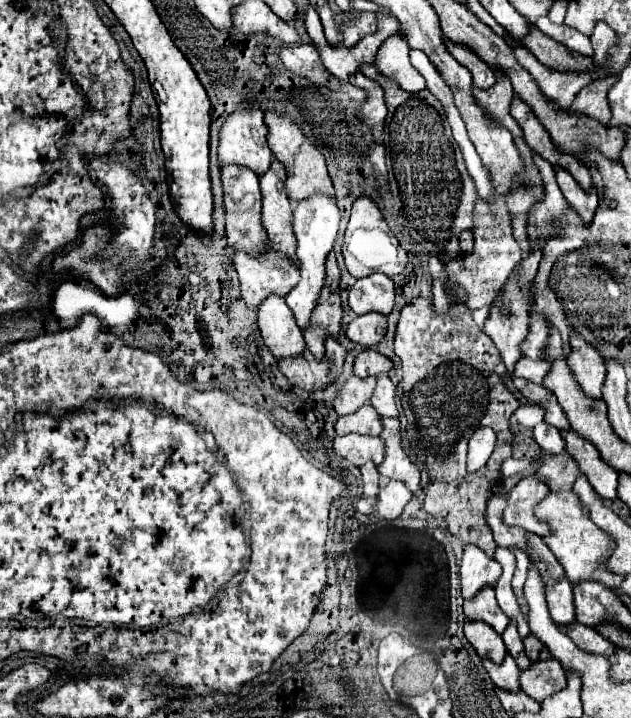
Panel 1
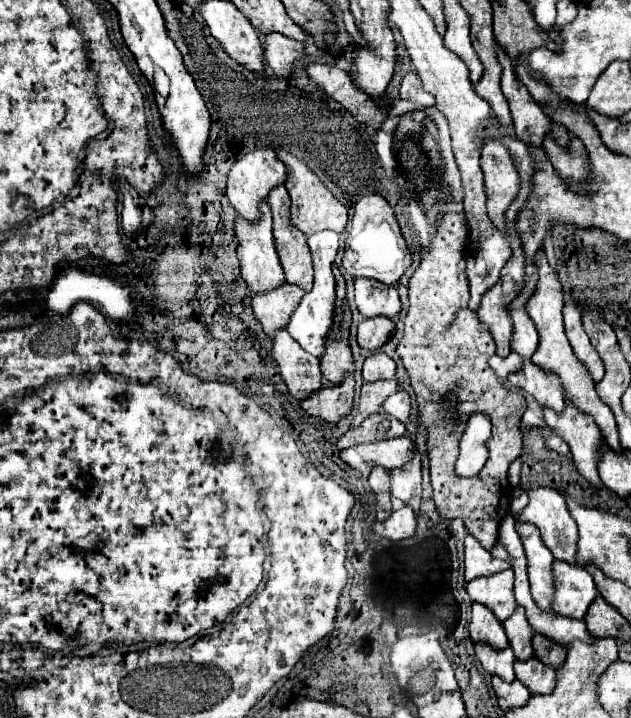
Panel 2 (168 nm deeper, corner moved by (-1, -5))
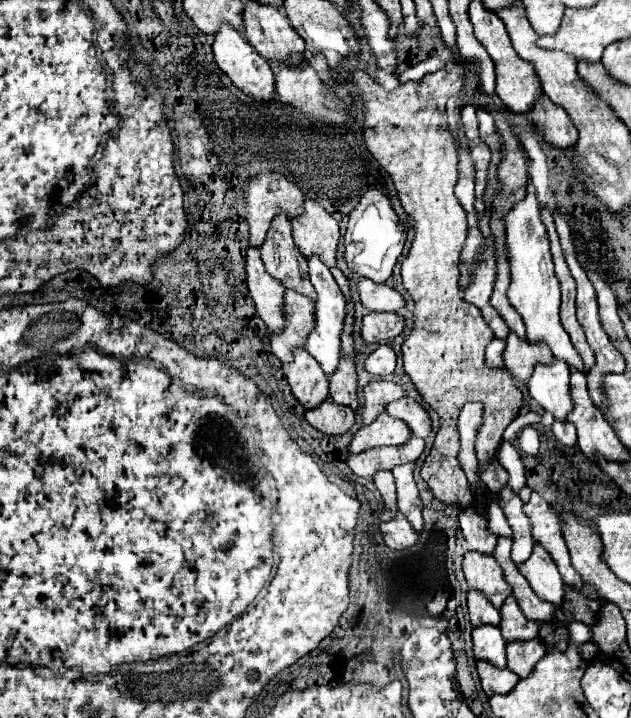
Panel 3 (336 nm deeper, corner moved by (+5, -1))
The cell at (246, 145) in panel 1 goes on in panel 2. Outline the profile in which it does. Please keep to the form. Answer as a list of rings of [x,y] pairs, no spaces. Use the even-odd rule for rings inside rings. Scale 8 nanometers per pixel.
[[[259,149],[253,153],[247,153],[243,159],[239,159],[235,163],[235,167],[229,173],[229,183],[227,183],[227,197],[231,201],[231,205],[237,209],[237,213],[249,221],[255,223],[261,219],[261,211],[259,205],[263,199],[267,199],[267,195],[271,193],[273,187],[283,185],[287,181],[287,169],[285,165],[277,159],[273,149]]]

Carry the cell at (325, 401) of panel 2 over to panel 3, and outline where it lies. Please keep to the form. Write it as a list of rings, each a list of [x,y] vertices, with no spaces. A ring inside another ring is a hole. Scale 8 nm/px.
[[[327,397],[325,403],[307,409],[305,419],[325,435],[341,435],[351,429],[355,415],[351,407],[339,407],[337,403],[333,403],[333,399]]]

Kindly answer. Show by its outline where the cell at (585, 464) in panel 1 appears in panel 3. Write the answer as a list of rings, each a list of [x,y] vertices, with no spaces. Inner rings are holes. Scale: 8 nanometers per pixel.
[[[563,361],[551,365],[537,365],[535,373],[527,381],[529,395],[549,411],[557,421],[565,423],[573,411],[573,399],[569,395],[569,367]]]

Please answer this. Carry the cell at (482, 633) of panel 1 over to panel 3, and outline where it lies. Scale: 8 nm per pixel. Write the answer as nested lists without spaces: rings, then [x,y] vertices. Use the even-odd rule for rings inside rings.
[[[469,591],[467,607],[469,607],[469,617],[473,627],[481,627],[481,625],[499,627],[499,611],[479,591]]]

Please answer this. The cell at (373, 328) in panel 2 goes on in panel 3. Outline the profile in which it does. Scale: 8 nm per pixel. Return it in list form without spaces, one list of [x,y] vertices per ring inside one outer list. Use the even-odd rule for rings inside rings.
[[[367,313],[361,325],[365,343],[387,343],[403,331],[403,317],[397,313]]]

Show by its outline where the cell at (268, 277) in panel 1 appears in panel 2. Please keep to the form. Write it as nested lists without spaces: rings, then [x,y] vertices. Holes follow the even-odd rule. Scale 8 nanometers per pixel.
[[[285,283],[283,287],[277,287],[275,291],[267,291],[263,295],[253,297],[253,313],[261,321],[263,331],[267,337],[273,339],[273,335],[287,327],[291,313],[301,303],[305,291],[297,285]]]

